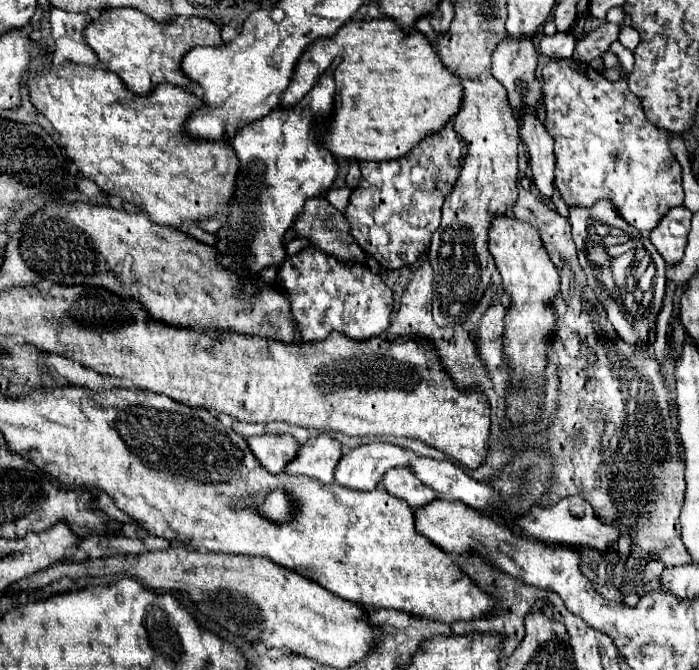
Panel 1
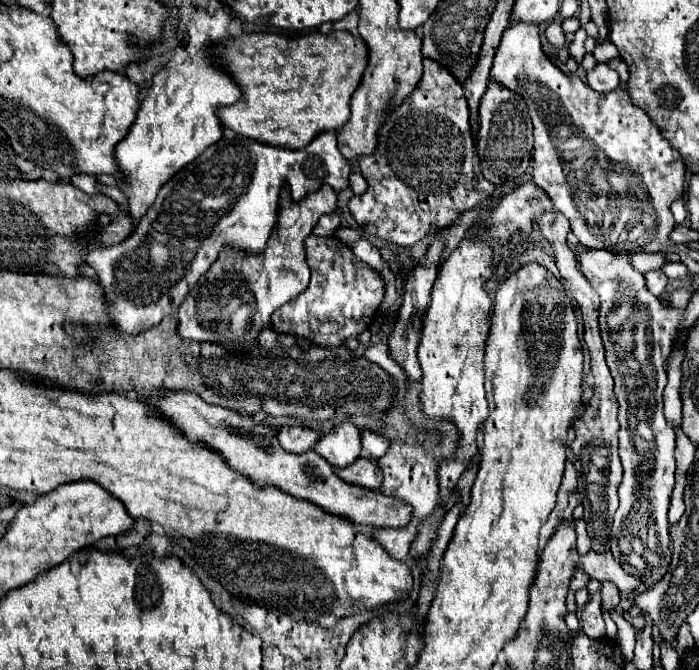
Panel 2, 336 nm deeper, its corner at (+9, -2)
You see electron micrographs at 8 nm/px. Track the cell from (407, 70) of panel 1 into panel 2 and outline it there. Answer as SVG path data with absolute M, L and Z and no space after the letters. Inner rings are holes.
M343 30L331 32L327 36L319 31L311 31L295 38L271 32L242 33L229 40L219 40L211 50L211 56L231 74L231 78L243 90L241 100L217 110L221 124L225 128L231 128L239 136L247 136L271 146L283 146L289 150L305 148L323 130L343 128L351 114L351 96L359 86L363 70L367 66L365 42L361 38L353 38Z

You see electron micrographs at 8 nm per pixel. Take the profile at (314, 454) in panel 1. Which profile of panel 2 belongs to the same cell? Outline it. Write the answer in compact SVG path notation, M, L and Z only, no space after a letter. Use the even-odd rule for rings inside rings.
M341 422L317 442L315 452L331 466L345 468L361 456L361 432L351 422Z

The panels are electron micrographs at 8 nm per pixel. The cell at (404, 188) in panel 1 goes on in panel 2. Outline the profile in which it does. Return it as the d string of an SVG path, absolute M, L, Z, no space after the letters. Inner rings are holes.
M425 58L423 66L425 66L423 78L413 90L413 94L407 96L401 106L395 106L395 110L387 116L385 124L381 126L375 154L359 158L361 174L369 184L367 192L359 198L349 200L351 214L365 228L367 234L401 246L413 246L425 236L449 228L459 220L459 216L465 210L475 208L481 200L489 198L495 188L493 184L485 182L479 168L479 156L475 154L471 122L469 122L469 106L463 96L463 88L437 62Z

